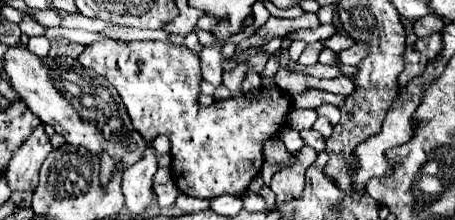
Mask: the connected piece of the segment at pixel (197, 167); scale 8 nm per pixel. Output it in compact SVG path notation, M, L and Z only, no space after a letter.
M101 39L85 47L79 55L83 67L107 77L107 81L119 91L123 105L145 141L153 141L157 135L167 135L171 141L171 177L175 185L189 197L213 199L219 195L241 197L249 183L259 175L263 167L263 145L265 141L277 137L287 127L287 115L293 109L293 99L281 87L261 87L259 91L249 91L241 97L233 97L231 107L219 107L219 101L203 107L199 103L201 95L201 61L187 47L171 45L167 41L113 41Z

